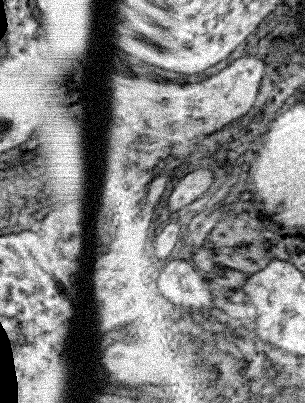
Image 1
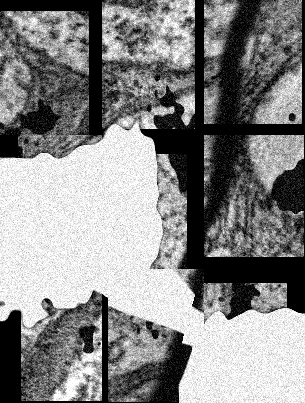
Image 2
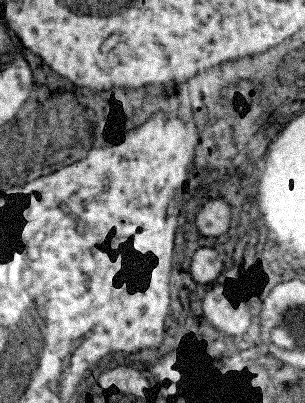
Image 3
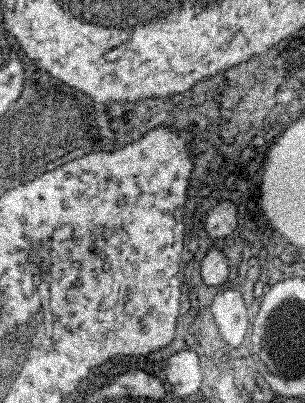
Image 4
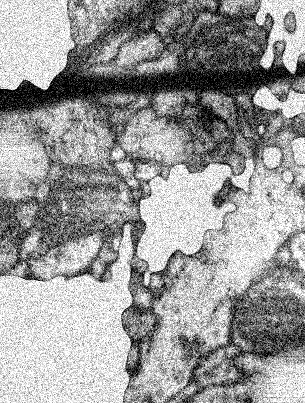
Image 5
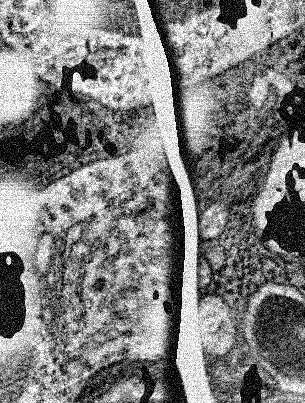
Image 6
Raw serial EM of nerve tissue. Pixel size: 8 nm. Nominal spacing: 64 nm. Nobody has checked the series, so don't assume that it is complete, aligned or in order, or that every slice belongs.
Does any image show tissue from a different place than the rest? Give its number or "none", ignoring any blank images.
5

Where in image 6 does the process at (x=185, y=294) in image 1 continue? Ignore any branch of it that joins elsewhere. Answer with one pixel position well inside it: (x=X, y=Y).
(x=213, y=320)

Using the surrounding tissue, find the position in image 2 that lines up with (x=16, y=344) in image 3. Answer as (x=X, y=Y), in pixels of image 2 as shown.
(x=37, y=360)

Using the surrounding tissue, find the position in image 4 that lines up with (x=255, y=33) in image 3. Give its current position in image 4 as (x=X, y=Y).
(x=256, y=32)

